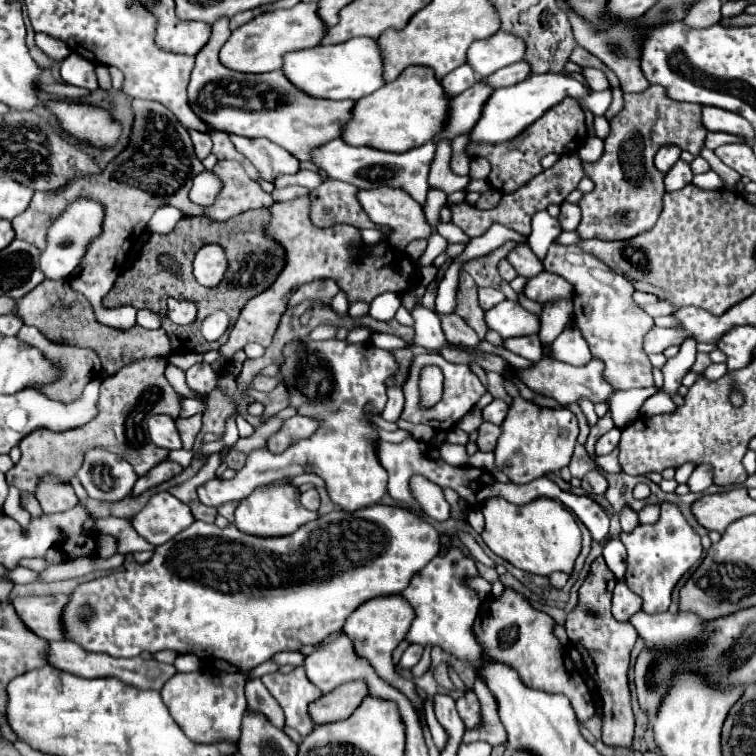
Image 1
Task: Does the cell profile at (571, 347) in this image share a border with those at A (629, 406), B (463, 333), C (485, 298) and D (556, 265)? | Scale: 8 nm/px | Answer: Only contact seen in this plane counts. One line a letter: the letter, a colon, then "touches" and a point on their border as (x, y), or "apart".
A: apart
B: apart
C: apart
D: touches (583, 338)

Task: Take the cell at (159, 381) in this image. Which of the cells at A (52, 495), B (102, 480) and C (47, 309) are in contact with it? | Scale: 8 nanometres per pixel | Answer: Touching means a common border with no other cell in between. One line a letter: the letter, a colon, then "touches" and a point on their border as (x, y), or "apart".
A: touches (50, 473)
B: touches (111, 452)
C: touches (110, 375)

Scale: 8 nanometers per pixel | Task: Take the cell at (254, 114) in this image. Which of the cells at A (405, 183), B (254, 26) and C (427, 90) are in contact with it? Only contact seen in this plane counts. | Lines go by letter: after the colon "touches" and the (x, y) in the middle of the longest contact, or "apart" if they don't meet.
A: touches (323, 145)
B: touches (235, 69)
C: touches (350, 120)

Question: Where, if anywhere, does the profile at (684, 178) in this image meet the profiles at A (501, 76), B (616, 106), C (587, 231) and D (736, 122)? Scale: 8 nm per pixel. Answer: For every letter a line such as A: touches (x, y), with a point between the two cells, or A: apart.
A: apart
B: apart
C: touches (664, 182)
D: apart

